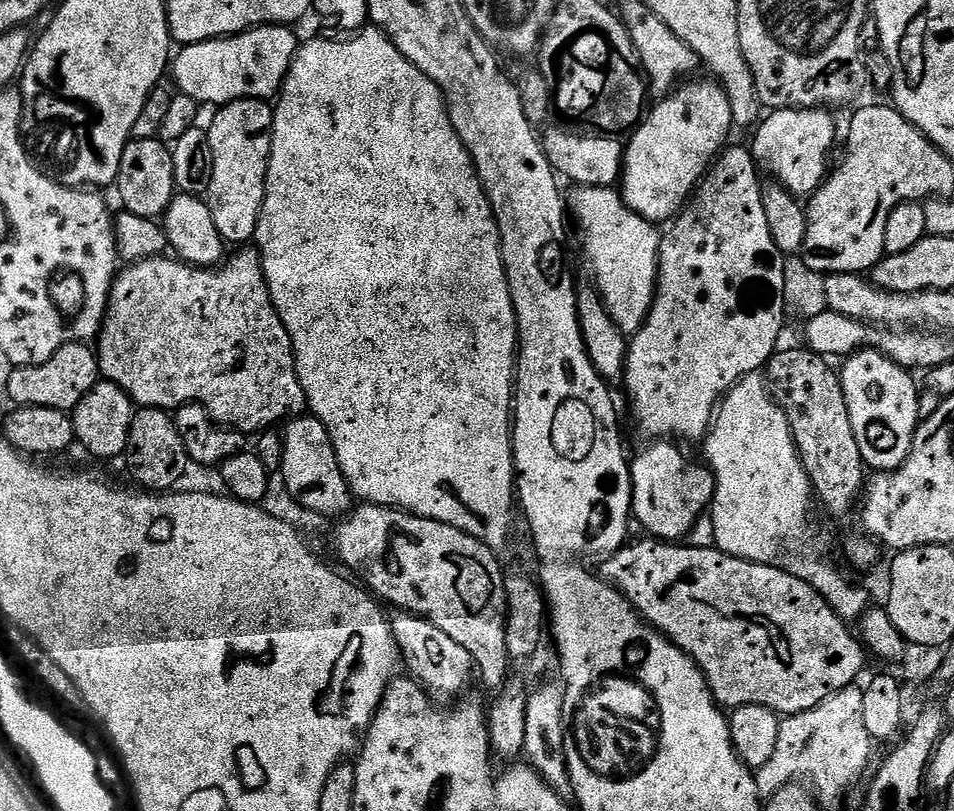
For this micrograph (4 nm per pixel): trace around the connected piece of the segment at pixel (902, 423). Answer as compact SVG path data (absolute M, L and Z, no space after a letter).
M875 350L853 352L843 364L844 369L841 367L838 375L846 398L846 410L850 410L850 426L854 426L854 438L858 438L858 450L862 450L865 465L873 473L892 472L902 466L902 462L906 462L914 442L916 425L921 421L918 410L920 392L912 381L913 373Z

